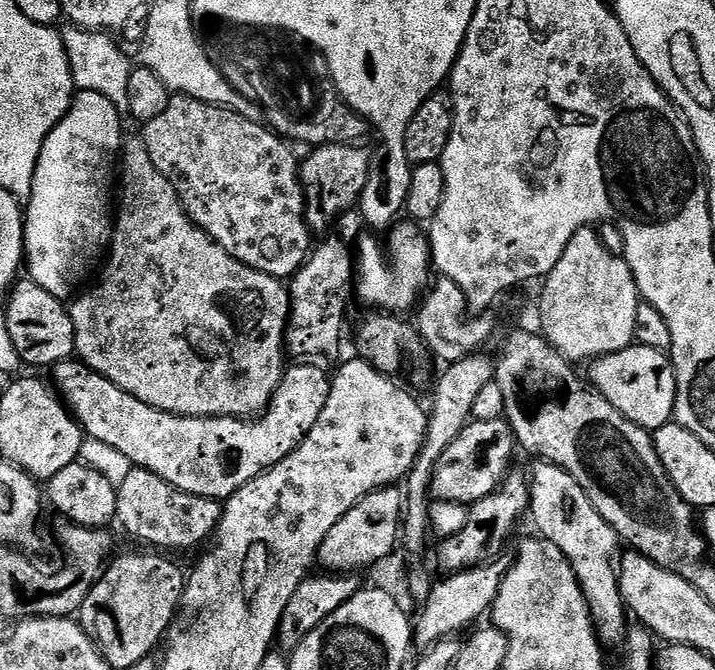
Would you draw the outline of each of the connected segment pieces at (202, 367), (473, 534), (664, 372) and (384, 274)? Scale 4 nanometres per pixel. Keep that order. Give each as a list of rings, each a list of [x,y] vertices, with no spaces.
[[[128,138],[123,141],[122,170],[123,166],[124,173],[121,171],[118,176],[118,211],[114,216],[110,251],[106,256],[108,265],[105,266],[100,281],[89,292],[81,291],[70,304],[74,334],[76,335],[75,355],[85,366],[102,374],[102,378],[106,378],[110,382],[114,382],[114,386],[126,390],[126,394],[134,394],[134,398],[175,416],[255,418],[261,415],[271,402],[272,395],[275,394],[276,388],[280,385],[280,379],[286,371],[284,334],[288,330],[290,292],[285,281],[275,280],[270,274],[262,274],[258,270],[238,262],[233,256],[226,254],[226,250],[222,250],[222,246],[218,246],[218,242],[209,238],[188,217],[172,183],[162,175],[158,166],[154,166],[154,162],[150,162],[150,154],[146,150],[143,139],[130,140]]]
[[[517,470],[509,471],[508,477],[497,488],[494,495],[488,495],[486,499],[480,499],[471,505],[468,510],[467,523],[460,533],[445,537],[440,543],[438,564],[444,570],[443,573],[453,574],[461,570],[475,568],[478,565],[489,563],[497,556],[507,538],[512,532],[512,527],[520,520],[520,515],[529,511],[528,486],[529,477]]]
[[[633,343],[609,356],[591,361],[590,383],[630,422],[655,430],[673,419],[676,410],[676,367],[665,353]]]
[[[397,223],[387,233],[388,256],[375,240],[375,235],[368,234],[370,236],[361,238],[360,249],[354,252],[354,292],[358,300],[360,296],[362,303],[415,305],[425,295],[430,284],[428,271],[431,273],[434,268],[432,245],[419,223],[407,223]]]

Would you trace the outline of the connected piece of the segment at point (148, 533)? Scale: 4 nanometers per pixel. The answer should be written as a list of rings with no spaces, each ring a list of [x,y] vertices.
[[[133,467],[125,482],[117,487],[117,523],[130,535],[160,550],[192,548],[209,539],[219,524],[221,511],[217,501],[187,495],[144,468]]]

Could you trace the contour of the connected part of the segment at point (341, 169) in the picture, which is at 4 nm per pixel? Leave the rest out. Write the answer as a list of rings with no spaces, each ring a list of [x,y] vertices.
[[[327,144],[321,148],[311,149],[300,164],[300,183],[304,185],[304,219],[309,229],[324,228],[328,216],[332,220],[339,218],[360,203],[360,196],[366,186],[371,170],[371,151],[355,144]]]

